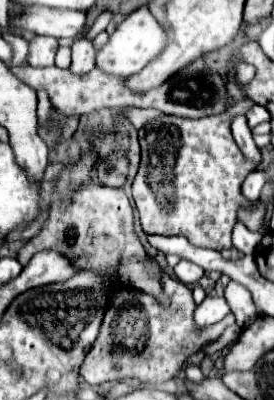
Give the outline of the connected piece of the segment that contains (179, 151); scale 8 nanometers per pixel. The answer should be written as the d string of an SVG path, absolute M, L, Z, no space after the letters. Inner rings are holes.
M244 96L217 116L189 120L163 114L145 122L139 130L141 166L133 180L133 200L145 234L185 236L195 246L219 252L231 248L237 212L241 208L255 210L257 206L241 190L243 180L255 172L257 164L243 156L231 136L229 122L237 115L245 115L254 105Z

